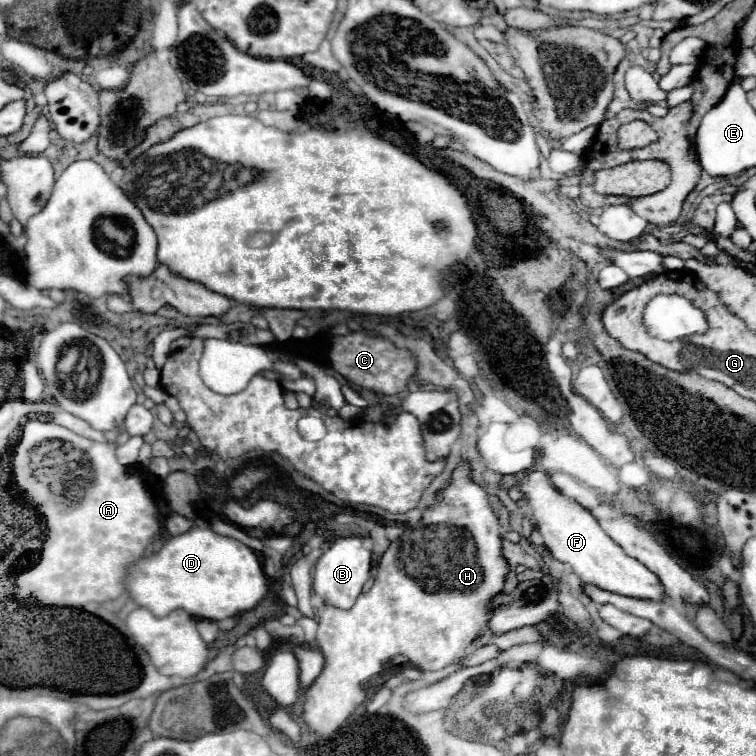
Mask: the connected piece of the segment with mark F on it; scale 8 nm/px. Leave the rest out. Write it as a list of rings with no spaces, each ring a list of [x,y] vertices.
[[[528,470],[526,476],[516,482],[516,488],[522,492],[526,504],[532,510],[534,524],[544,536],[544,546],[552,554],[552,558],[566,562],[572,566],[574,574],[578,574],[584,582],[594,584],[602,590],[632,596],[632,598],[648,598],[648,600],[664,600],[664,588],[658,578],[644,568],[638,560],[630,558],[598,524],[598,520],[590,514],[574,498],[560,492],[542,470]]]

